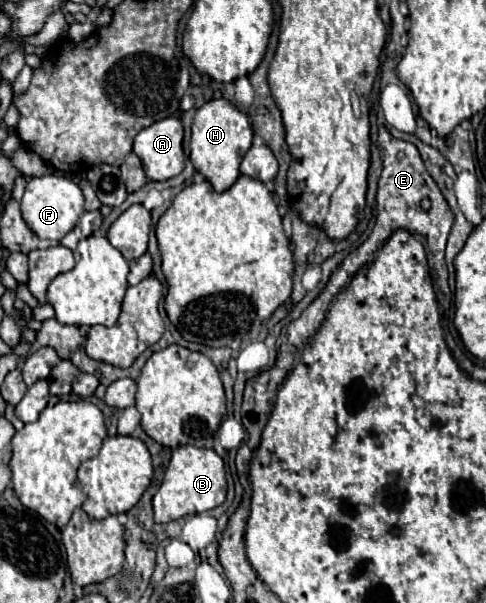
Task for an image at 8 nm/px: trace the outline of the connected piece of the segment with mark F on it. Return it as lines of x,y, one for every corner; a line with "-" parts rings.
45,174
39,178
29,178
25,194
21,198
21,214
25,224
39,236
49,240
61,240
83,214
83,192
69,178
57,174

